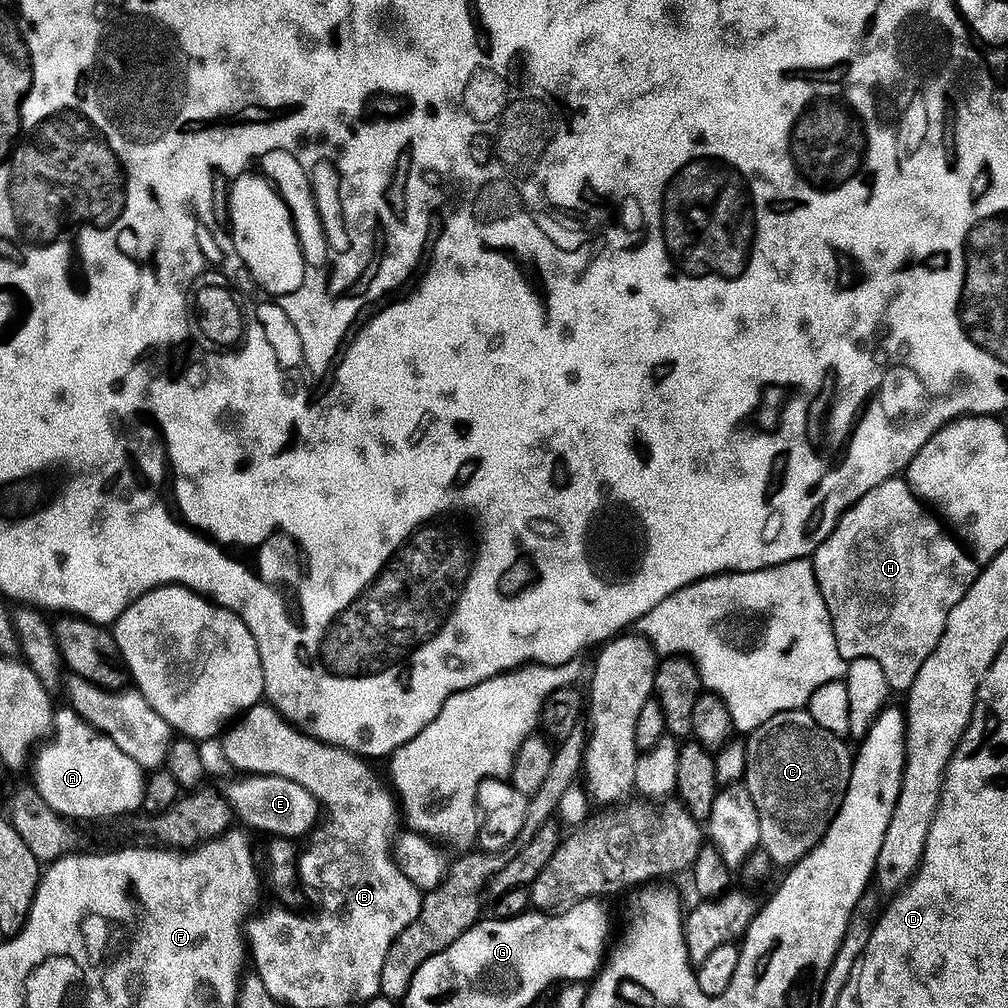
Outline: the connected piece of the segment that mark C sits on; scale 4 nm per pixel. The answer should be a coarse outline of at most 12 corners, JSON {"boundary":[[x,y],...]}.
{"boundary":[[804,708],[747,733],[742,783],[773,865],[842,806],[854,752]]}

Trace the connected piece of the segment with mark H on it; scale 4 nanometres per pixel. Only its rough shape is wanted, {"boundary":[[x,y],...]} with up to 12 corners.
{"boundary":[[874,486],[810,559],[838,654],[912,685],[978,571]]}

